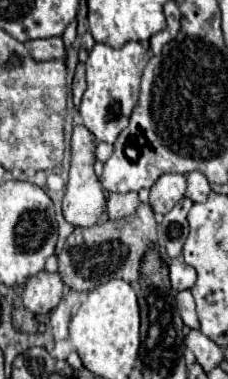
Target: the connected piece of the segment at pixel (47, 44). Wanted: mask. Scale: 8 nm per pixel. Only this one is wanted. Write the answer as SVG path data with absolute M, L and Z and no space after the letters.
M47 37L47 39L33 39L25 43L31 57L35 61L49 61L49 59L63 59L65 47L61 37Z

